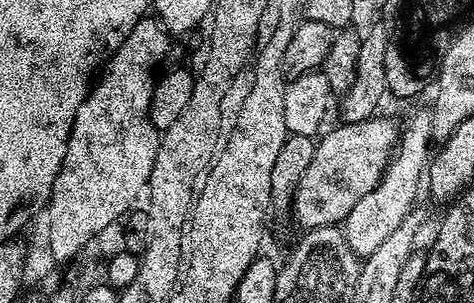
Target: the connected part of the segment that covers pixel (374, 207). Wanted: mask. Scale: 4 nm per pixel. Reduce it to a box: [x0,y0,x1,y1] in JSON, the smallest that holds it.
[341,108,433,258]

